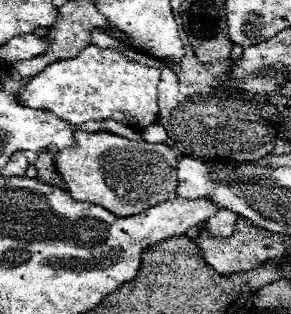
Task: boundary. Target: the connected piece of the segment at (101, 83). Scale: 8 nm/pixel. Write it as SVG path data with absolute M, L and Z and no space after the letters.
M89 44L79 56L49 64L17 92L17 100L35 110L49 110L61 120L83 124L87 120L115 118L131 128L143 130L157 120L159 70L127 60L115 50Z

